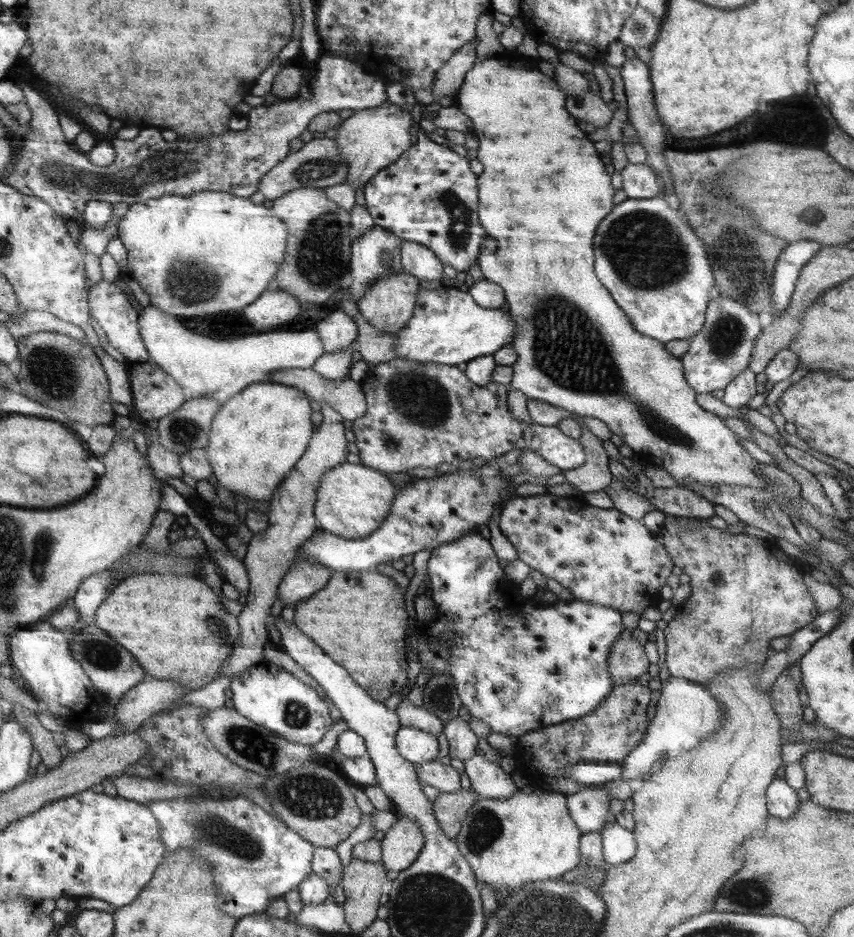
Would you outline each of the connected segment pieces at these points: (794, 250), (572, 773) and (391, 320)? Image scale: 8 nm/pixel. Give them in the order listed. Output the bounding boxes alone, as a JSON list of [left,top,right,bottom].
[[771,240,823,318],[565,762,621,786],[357,272,420,335]]

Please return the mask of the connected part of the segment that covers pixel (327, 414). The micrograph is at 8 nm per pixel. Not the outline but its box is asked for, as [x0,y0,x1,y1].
[221,403,348,676]

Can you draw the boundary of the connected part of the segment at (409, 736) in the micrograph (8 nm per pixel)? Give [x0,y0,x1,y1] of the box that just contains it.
[395,726,441,766]

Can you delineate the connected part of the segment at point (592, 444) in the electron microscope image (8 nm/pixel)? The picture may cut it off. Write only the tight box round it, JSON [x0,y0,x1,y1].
[563,413,614,494]

